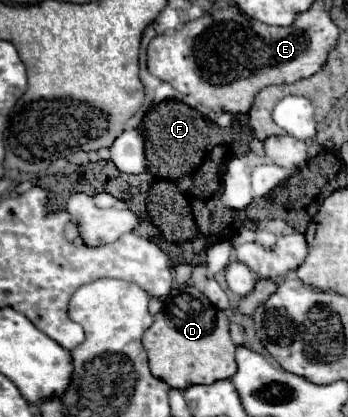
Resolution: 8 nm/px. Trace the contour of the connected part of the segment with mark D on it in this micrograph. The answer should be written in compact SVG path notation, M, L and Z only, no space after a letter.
M188 285L172 289L172 293L164 299L152 327L142 337L152 375L170 387L178 387L180 391L190 385L208 385L220 379L230 379L236 373L236 345L230 339L228 323L228 317L218 311L198 289Z

